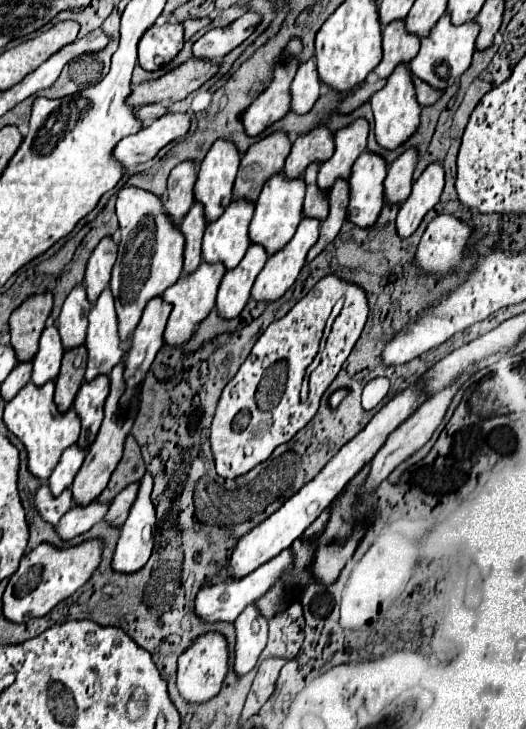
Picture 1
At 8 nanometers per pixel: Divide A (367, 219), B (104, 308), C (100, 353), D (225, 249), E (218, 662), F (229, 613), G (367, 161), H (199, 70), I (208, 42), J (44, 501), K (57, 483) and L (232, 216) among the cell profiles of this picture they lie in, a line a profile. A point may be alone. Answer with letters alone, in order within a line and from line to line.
A G
B C
D L
E
F
H
I
J
K

